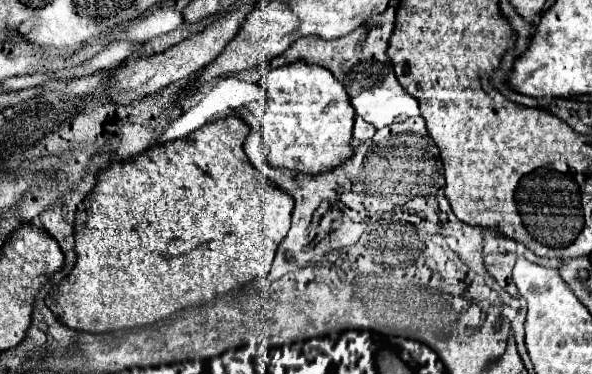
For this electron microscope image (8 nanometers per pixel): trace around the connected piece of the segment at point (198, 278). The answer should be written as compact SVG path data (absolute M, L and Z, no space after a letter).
M227 117L227 119L219 119L211 125L203 125L203 129L187 135L185 139L175 139L175 141L167 141L163 145L153 145L123 163L111 163L109 167L101 169L97 173L95 187L83 201L81 209L77 209L77 213L75 213L75 253L77 253L75 267L59 285L53 287L53 291L45 299L45 303L53 311L53 315L63 325L77 329L77 331L87 331L87 333L107 333L107 331L131 329L131 327L155 323L155 321L169 317L171 313L181 311L185 307L207 303L213 297L223 295L231 289L237 289L255 277L267 275L271 269L275 251L277 251L279 243L287 237L287 231L291 227L293 197L287 191L279 189L275 183L263 181L259 169L249 161L249 157L243 151L245 139L247 139L247 123L239 117Z

